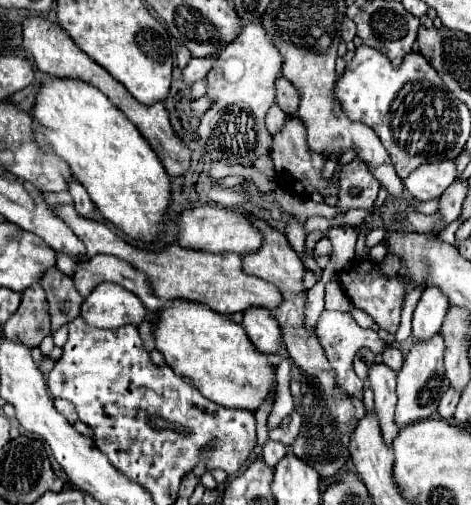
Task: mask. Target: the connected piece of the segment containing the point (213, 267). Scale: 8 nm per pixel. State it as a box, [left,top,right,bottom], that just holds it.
[56,200,282,316]

